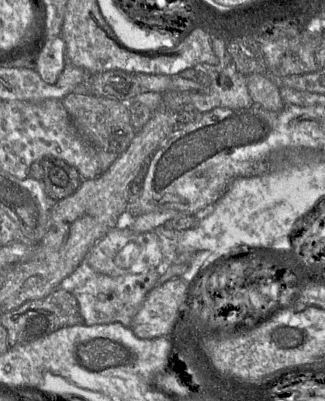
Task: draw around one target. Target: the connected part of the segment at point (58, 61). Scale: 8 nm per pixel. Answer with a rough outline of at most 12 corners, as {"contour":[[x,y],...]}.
{"contour":[[61,36],[48,37],[36,71],[54,84],[67,64]]}

